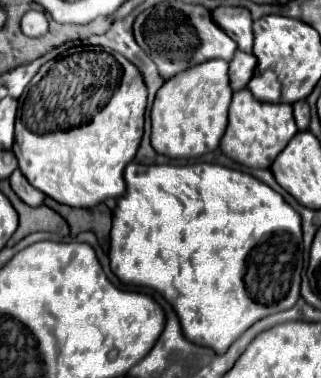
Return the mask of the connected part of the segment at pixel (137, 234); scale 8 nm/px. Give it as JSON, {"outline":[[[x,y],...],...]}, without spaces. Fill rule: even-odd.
{"outline":[[[128,164],[126,194],[118,198],[110,232],[110,268],[124,282],[160,292],[178,314],[190,342],[224,354],[254,322],[292,308],[300,298],[302,228],[300,214],[268,184],[218,164],[158,166]]]}

